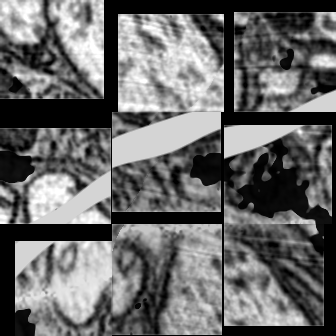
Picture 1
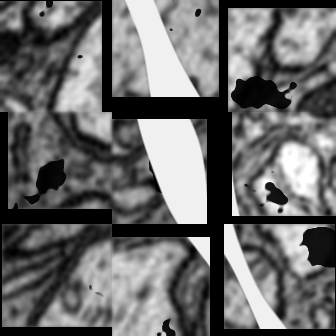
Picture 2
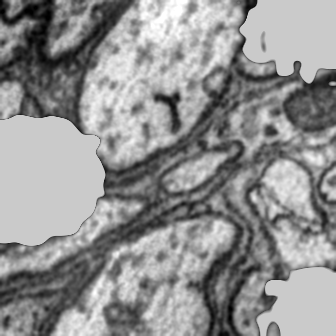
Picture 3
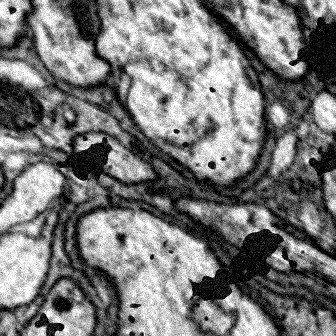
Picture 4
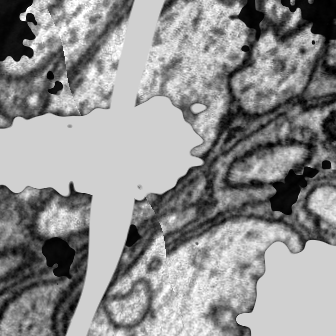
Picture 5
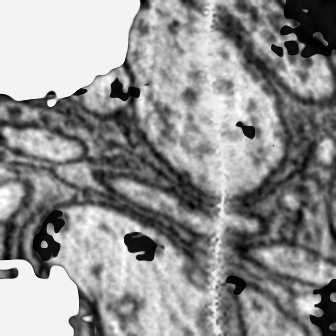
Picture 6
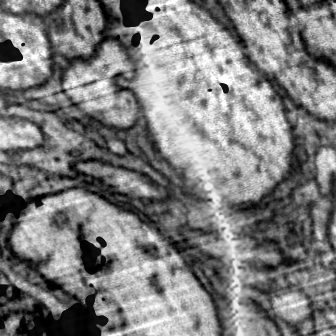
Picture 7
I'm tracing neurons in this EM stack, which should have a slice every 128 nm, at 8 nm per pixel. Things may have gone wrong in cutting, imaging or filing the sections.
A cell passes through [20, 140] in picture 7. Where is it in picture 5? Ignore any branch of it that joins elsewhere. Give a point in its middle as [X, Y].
[267, 165]

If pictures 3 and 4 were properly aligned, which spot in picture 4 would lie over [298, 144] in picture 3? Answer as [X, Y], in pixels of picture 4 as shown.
[37, 144]

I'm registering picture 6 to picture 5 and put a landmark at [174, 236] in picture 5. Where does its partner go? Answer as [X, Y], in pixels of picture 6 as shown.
[180, 227]

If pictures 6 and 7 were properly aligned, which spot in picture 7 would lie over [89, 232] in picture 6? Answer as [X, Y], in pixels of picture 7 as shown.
[89, 230]

